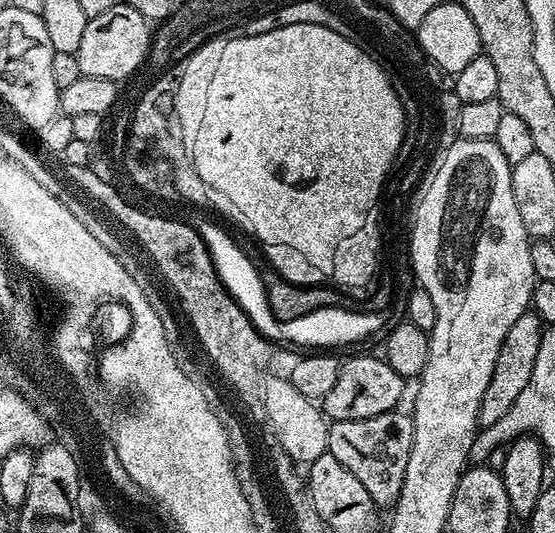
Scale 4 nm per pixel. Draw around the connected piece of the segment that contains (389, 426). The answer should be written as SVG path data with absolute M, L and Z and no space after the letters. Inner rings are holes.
M393 410L374 418L357 420L333 420L328 425L327 455L338 458L376 503L377 509L388 510L398 502L402 490L402 478L406 478L406 462L410 462L414 426L407 411Z

